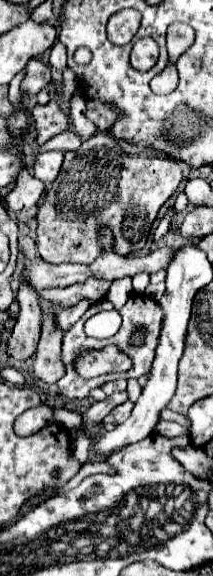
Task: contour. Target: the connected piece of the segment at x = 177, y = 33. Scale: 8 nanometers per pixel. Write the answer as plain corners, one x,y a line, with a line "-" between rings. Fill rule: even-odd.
172,23
166,33
166,47
170,61
176,61
194,43
194,29
186,23

